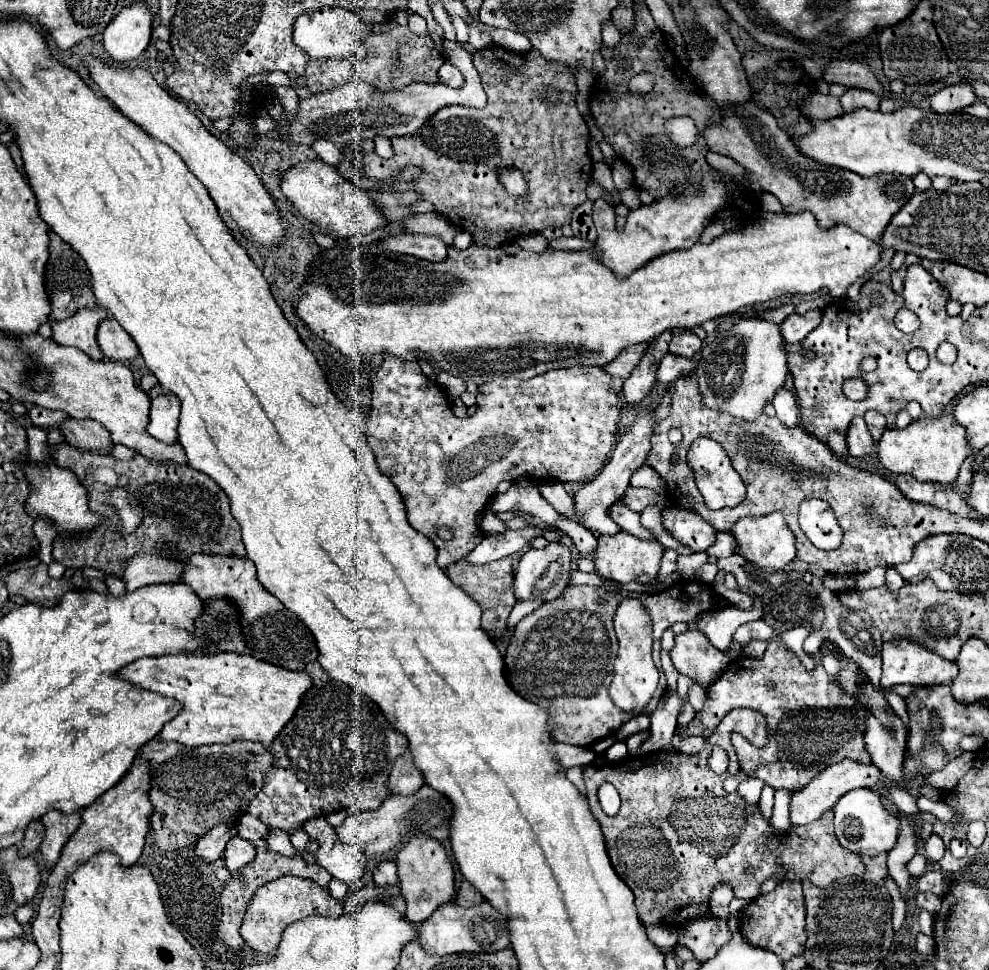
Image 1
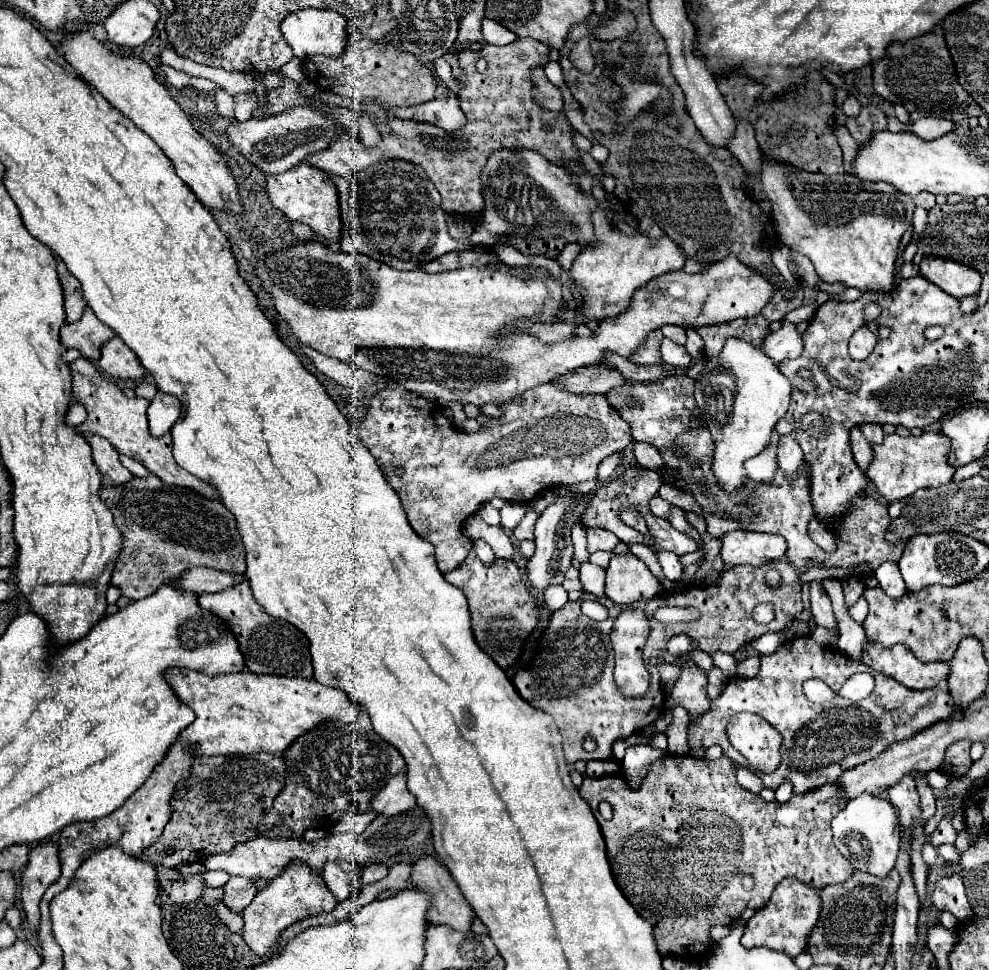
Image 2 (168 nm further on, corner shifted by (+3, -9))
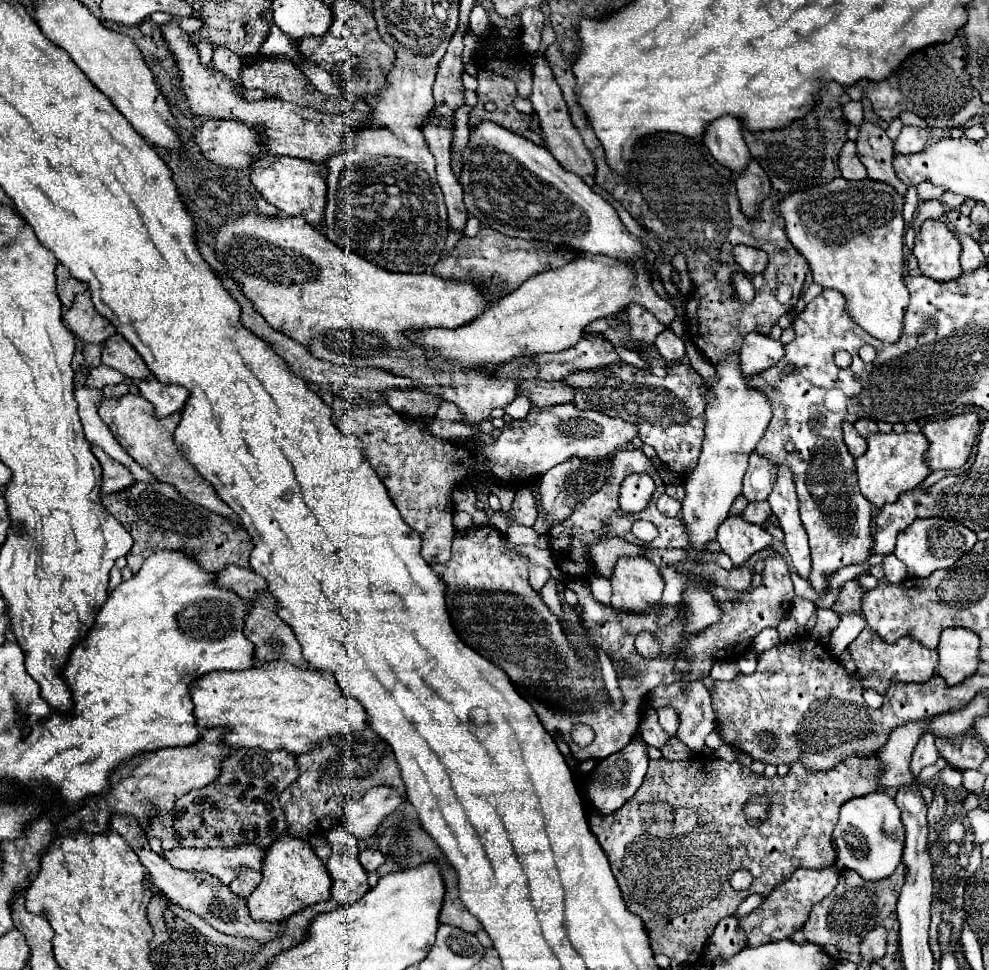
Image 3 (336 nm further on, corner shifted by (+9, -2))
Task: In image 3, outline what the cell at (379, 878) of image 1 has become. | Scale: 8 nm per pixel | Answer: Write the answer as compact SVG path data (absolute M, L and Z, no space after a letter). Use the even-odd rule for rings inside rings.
M373 848L363 850L363 852L359 854L359 860L361 860L361 866L365 868L365 872L373 872L373 870L377 870L377 868L385 862L383 854L381 854L379 850L373 850Z

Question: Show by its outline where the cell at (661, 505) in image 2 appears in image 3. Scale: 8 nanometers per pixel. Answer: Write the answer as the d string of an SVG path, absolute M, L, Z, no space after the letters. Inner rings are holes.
M663 494L663 496L659 496L659 500L657 500L657 508L659 508L659 512L663 512L665 516L679 516L679 512L681 512L681 502L675 500L675 498L671 498L671 496L667 496L667 494Z

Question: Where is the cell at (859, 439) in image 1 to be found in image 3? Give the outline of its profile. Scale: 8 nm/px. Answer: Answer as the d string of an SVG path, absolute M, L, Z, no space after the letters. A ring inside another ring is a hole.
M843 422L843 438L845 438L845 444L847 444L847 448L849 448L849 452L851 452L853 458L859 458L859 456L865 454L867 442L865 442L865 438L861 438L861 436L855 432L853 424Z

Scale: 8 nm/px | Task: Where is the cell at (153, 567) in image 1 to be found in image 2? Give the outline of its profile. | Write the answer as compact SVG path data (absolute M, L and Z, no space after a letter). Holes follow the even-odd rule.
M193 567L193 569L185 571L179 579L181 579L181 587L185 591L199 595L199 593L217 593L227 587L233 587L235 583L243 581L245 575L235 575L235 573L207 569L207 567Z

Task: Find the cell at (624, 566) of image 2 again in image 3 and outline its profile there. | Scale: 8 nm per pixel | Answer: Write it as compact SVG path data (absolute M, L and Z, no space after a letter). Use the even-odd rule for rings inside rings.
M621 556L617 560L617 566L613 570L611 576L611 588L613 588L613 596L611 596L611 606L617 610L635 610L635 612L643 612L647 610L651 604L657 604L661 600L663 594L663 578L659 574L659 568L653 566L647 558L627 558Z

